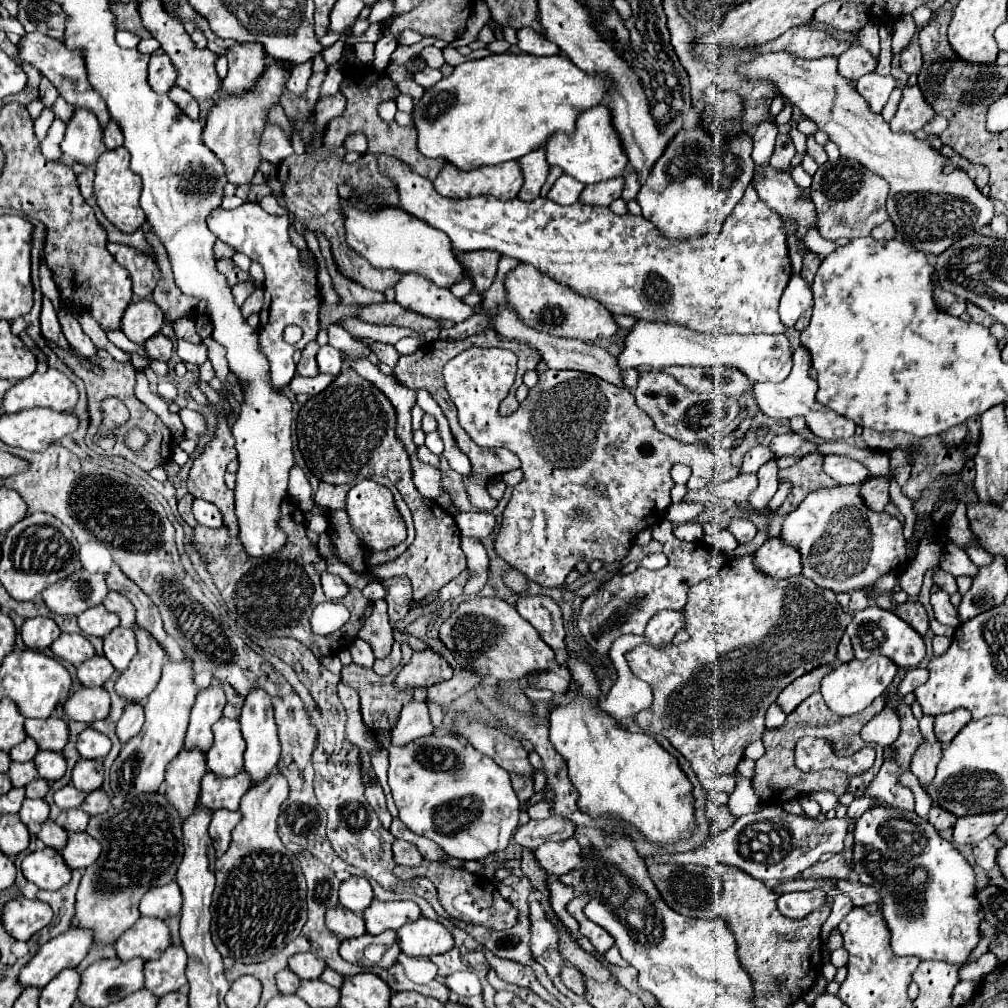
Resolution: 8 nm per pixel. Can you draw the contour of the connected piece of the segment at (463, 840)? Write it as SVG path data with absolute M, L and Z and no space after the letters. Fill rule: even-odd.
M427 735L407 745L391 745L389 749L389 787L399 809L399 819L417 835L435 841L449 857L463 861L479 861L491 853L503 851L519 823L519 799L511 787L511 779L491 757L479 753L453 735Z

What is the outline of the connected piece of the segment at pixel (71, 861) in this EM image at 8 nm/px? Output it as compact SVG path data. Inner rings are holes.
M73 833L67 839L67 845L61 849L61 855L69 869L85 869L93 861L97 861L97 853L101 853L101 845L93 841L87 833Z

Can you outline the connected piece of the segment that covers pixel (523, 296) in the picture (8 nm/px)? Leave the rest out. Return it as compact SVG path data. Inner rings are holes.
M519 263L513 271L505 275L505 293L509 307L527 327L535 331L591 343L599 337L611 337L619 329L619 325L613 321L613 315L601 303L593 301L591 297L581 297L579 293L573 293L573 289L559 285L551 277L545 277L545 273L533 269L533 265L529 263Z

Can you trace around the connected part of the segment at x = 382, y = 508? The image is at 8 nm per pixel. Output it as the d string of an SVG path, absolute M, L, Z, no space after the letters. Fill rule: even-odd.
M365 479L357 485L353 485L347 495L347 513L351 517L353 531L359 535L359 541L363 547L381 551L381 549L395 547L397 543L403 543L407 539L405 521L401 519L401 515L395 507L393 493L385 485L379 485L371 479Z

